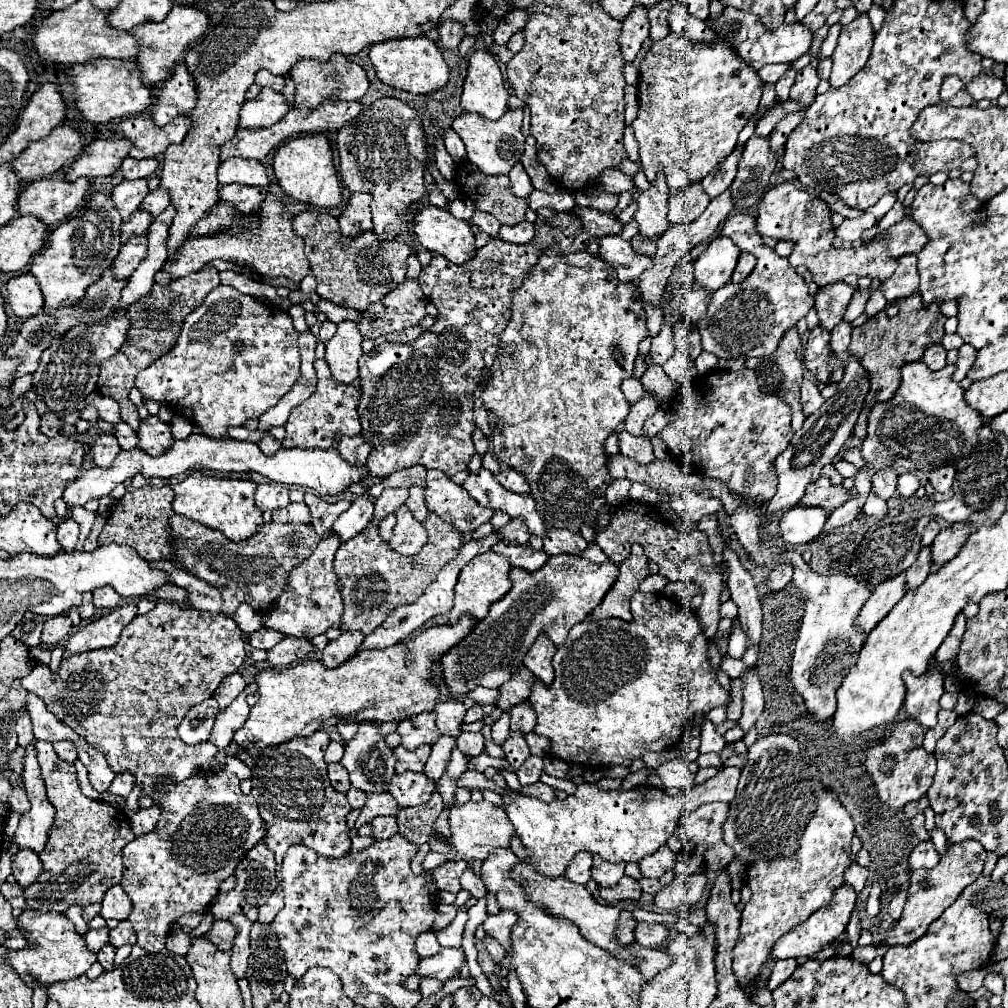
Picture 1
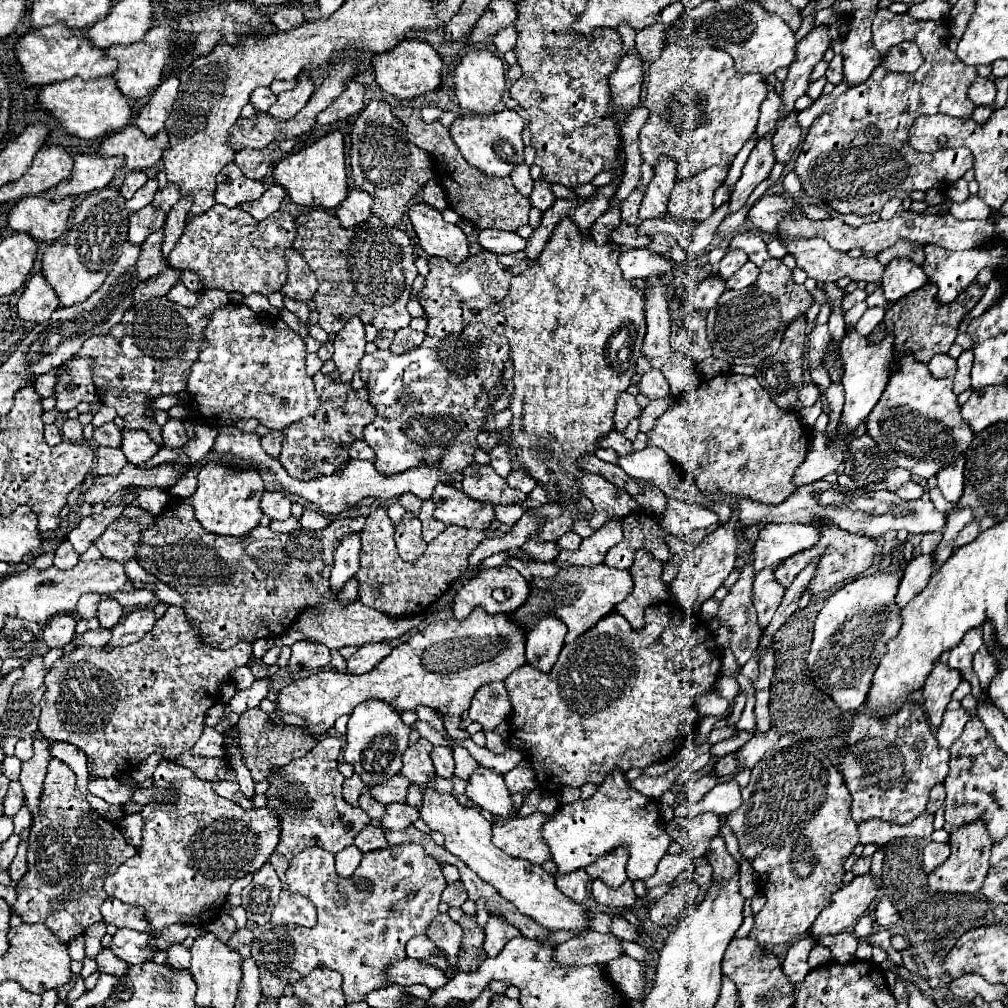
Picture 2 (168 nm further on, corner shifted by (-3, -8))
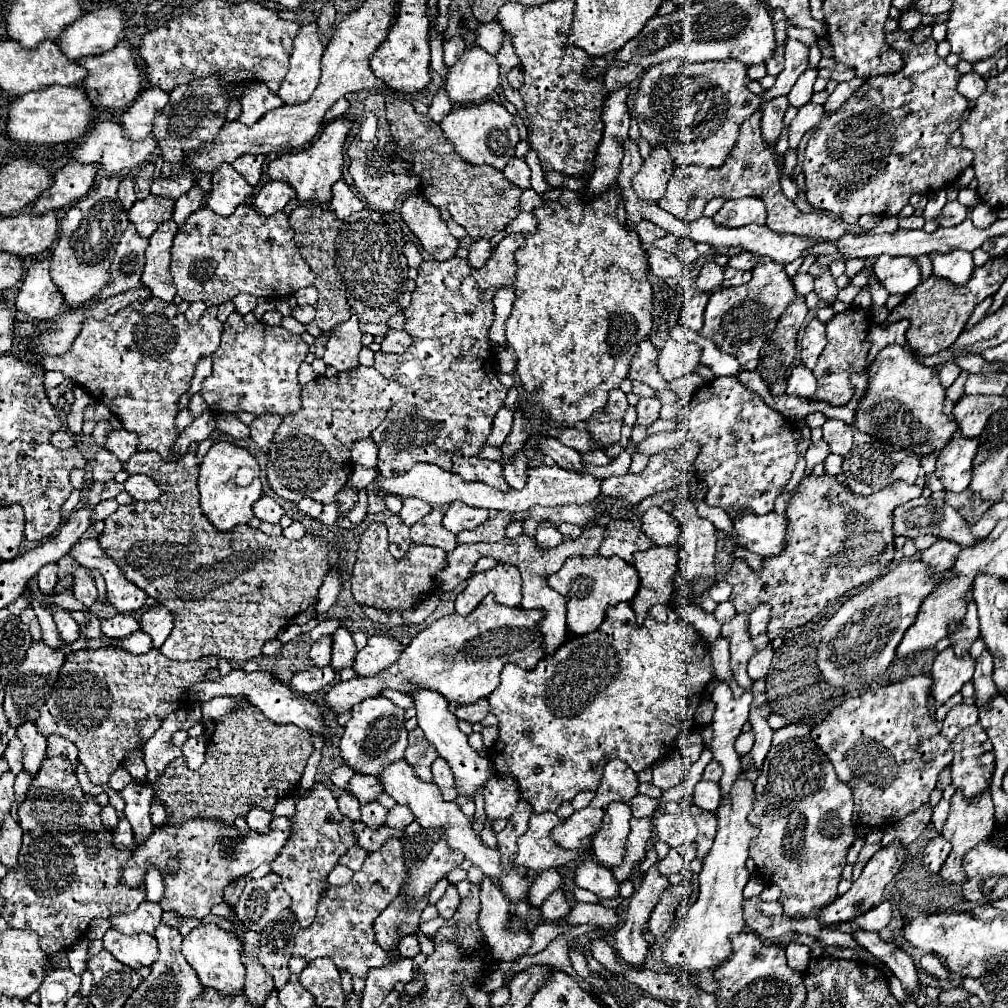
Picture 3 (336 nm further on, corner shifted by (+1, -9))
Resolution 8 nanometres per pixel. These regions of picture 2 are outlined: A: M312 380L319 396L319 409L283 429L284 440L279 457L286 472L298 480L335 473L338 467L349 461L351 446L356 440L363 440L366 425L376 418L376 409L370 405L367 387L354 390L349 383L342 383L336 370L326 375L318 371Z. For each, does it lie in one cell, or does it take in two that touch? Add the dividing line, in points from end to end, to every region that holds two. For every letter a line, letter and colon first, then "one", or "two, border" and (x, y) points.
A: one

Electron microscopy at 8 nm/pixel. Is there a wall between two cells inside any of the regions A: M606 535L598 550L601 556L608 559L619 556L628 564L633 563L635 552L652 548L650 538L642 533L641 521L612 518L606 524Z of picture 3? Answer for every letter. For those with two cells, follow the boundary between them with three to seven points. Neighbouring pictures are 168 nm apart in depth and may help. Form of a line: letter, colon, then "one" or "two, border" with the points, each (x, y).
A: one

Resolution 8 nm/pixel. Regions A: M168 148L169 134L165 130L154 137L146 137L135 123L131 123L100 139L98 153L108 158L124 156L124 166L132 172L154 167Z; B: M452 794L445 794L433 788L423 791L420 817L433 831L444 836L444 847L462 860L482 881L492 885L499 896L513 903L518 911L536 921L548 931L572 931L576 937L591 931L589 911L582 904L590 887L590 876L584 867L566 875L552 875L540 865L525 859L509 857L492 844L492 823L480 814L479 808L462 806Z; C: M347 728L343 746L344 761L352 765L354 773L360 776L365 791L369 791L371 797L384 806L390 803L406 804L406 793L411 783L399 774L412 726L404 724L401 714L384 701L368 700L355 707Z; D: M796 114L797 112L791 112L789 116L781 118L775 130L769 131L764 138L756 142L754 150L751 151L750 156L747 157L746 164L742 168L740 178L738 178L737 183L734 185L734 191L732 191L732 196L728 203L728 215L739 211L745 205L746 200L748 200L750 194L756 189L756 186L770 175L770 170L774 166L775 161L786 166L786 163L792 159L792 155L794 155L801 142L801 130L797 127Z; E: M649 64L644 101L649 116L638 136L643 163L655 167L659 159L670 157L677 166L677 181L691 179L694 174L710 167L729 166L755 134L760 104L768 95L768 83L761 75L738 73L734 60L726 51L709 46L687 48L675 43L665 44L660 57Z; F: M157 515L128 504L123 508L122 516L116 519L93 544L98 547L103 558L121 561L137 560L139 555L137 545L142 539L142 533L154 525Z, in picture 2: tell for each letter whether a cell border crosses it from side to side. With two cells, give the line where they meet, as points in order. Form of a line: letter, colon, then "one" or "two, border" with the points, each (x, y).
A: one
B: two, border (555, 876), (555, 884), (572, 900), (581, 904)
C: two, border (398, 775), (396, 774), (368, 790)
D: two, border (773, 131), (770, 141), (775, 160)
E: one
F: one

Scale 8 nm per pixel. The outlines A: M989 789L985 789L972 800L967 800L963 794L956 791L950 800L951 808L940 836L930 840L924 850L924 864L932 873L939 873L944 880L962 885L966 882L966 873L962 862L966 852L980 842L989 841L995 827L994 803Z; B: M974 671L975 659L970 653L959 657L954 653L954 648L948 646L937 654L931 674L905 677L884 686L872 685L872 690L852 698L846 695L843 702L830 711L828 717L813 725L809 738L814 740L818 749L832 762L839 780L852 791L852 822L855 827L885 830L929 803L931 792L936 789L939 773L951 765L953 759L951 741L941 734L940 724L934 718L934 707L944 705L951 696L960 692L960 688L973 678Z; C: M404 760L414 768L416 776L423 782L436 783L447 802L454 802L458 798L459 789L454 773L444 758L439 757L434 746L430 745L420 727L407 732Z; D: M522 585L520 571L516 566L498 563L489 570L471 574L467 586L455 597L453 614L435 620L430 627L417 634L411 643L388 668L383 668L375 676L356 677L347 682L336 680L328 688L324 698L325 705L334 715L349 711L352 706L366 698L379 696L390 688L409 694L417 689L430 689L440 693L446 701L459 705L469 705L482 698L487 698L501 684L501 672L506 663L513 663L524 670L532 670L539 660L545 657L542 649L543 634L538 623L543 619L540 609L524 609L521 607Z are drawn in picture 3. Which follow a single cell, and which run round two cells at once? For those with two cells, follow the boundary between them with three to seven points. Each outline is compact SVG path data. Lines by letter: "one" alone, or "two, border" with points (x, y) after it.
A: two, border (940, 835), (949, 843), (951, 849), (943, 861), (939, 873)
B: two, border (931, 674), (930, 696), (934, 706)
C: two, border (439, 757), (431, 764), (430, 769), (433, 781)
D: two, border (520, 607), (502, 604), (488, 594), (468, 613), (460, 614), (455, 610)

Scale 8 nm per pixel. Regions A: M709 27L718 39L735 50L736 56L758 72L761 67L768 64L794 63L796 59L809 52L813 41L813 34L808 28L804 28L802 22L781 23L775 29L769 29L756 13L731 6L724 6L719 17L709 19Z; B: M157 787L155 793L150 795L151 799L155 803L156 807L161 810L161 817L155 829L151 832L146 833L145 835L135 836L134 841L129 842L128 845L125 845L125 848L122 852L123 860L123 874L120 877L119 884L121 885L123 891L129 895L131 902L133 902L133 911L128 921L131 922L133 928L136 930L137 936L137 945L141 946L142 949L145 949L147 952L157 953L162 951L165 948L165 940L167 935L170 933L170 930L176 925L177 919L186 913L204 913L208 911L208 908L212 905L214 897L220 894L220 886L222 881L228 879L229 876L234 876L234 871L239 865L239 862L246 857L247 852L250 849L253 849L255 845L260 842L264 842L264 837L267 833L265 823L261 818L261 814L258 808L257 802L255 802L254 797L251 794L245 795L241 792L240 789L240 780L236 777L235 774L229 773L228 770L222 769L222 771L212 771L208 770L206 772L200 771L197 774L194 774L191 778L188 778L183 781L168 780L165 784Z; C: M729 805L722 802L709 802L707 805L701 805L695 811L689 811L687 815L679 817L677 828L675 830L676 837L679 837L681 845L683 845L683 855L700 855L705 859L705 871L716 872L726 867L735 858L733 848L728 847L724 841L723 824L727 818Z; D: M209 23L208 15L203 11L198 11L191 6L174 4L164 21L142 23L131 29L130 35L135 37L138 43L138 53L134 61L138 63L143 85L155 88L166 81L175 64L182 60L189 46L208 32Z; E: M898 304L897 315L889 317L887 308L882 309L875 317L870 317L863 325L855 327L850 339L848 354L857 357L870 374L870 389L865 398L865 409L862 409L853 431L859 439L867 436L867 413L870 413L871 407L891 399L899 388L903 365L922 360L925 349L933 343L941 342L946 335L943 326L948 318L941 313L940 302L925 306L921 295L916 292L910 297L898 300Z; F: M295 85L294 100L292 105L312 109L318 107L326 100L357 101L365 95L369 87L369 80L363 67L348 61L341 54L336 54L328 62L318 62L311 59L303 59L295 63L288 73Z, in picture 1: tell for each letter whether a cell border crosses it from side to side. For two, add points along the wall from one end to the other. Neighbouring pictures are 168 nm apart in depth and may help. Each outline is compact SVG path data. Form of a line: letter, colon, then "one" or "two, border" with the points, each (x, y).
A: one
B: one
C: one
D: one
E: one
F: one

